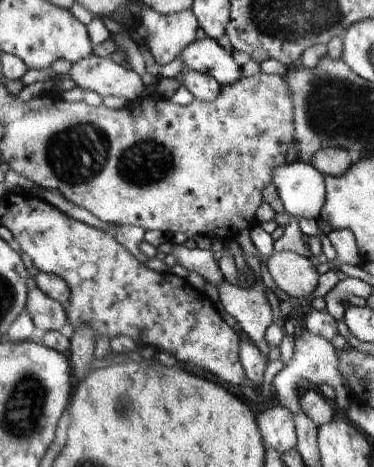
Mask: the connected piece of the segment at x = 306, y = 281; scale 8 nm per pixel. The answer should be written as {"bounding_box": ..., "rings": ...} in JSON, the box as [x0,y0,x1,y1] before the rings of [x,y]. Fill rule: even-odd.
{"bounding_box":[265,251,318,298],"rings":[[[274,251],[265,258],[275,284],[291,298],[307,298],[318,286],[316,261],[291,251]]]}

